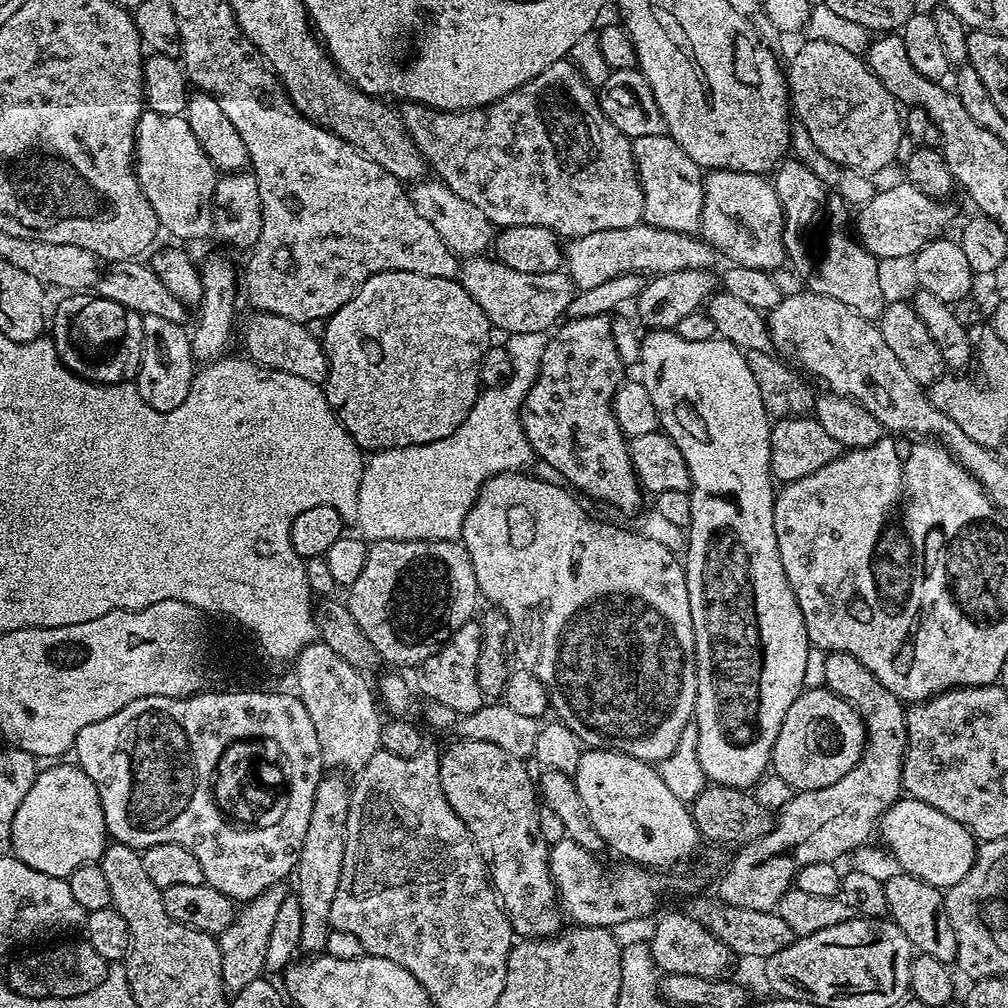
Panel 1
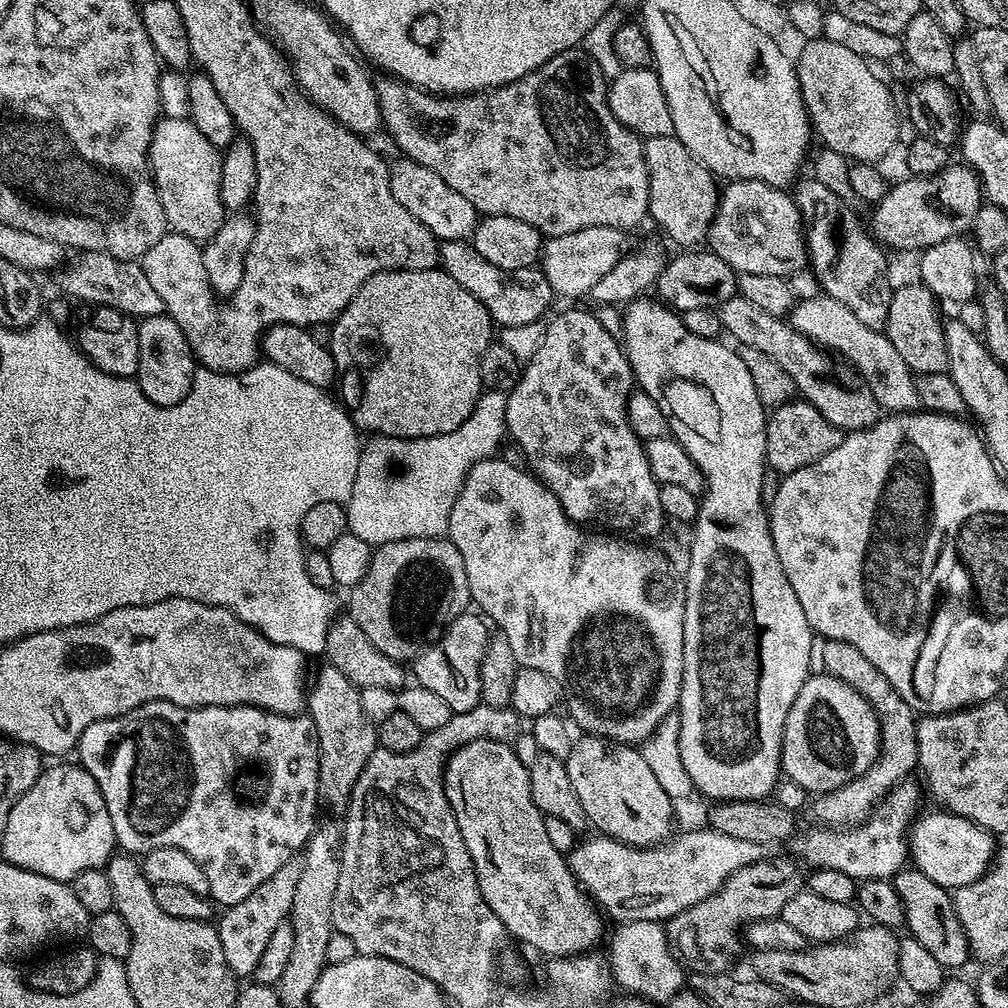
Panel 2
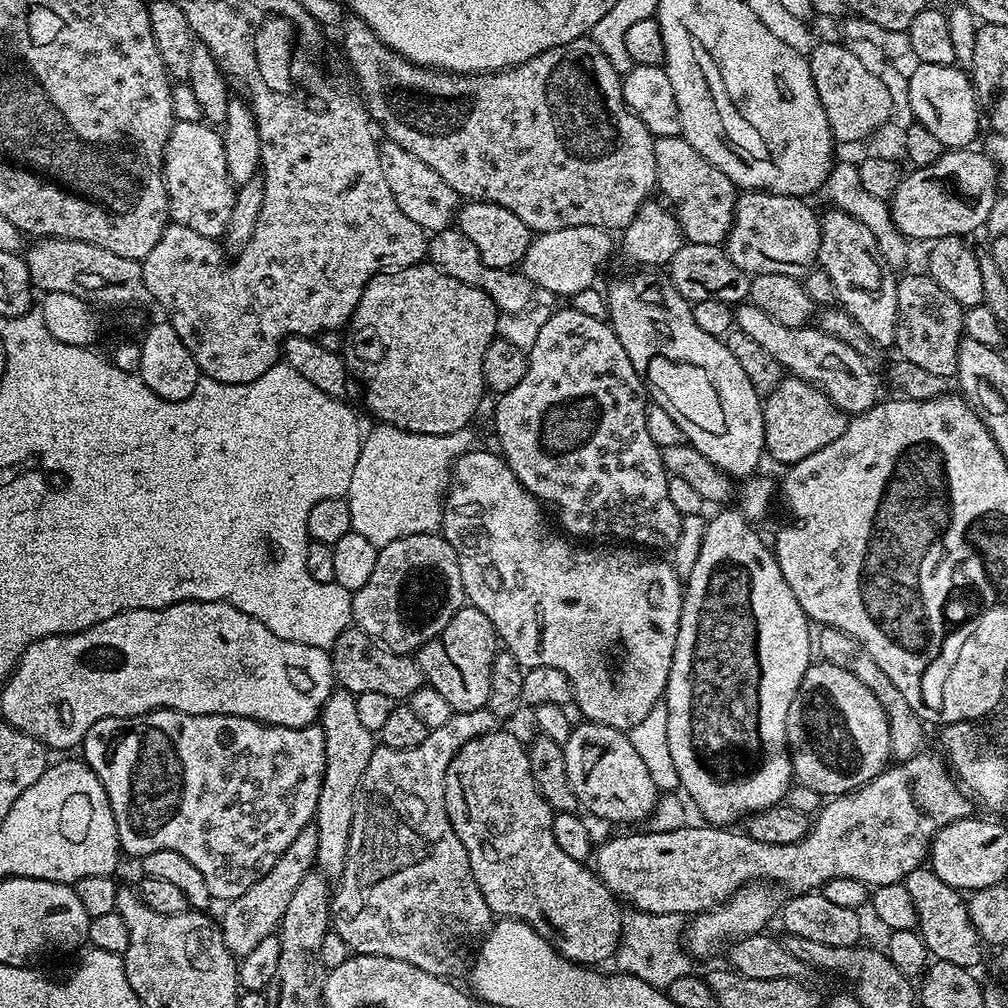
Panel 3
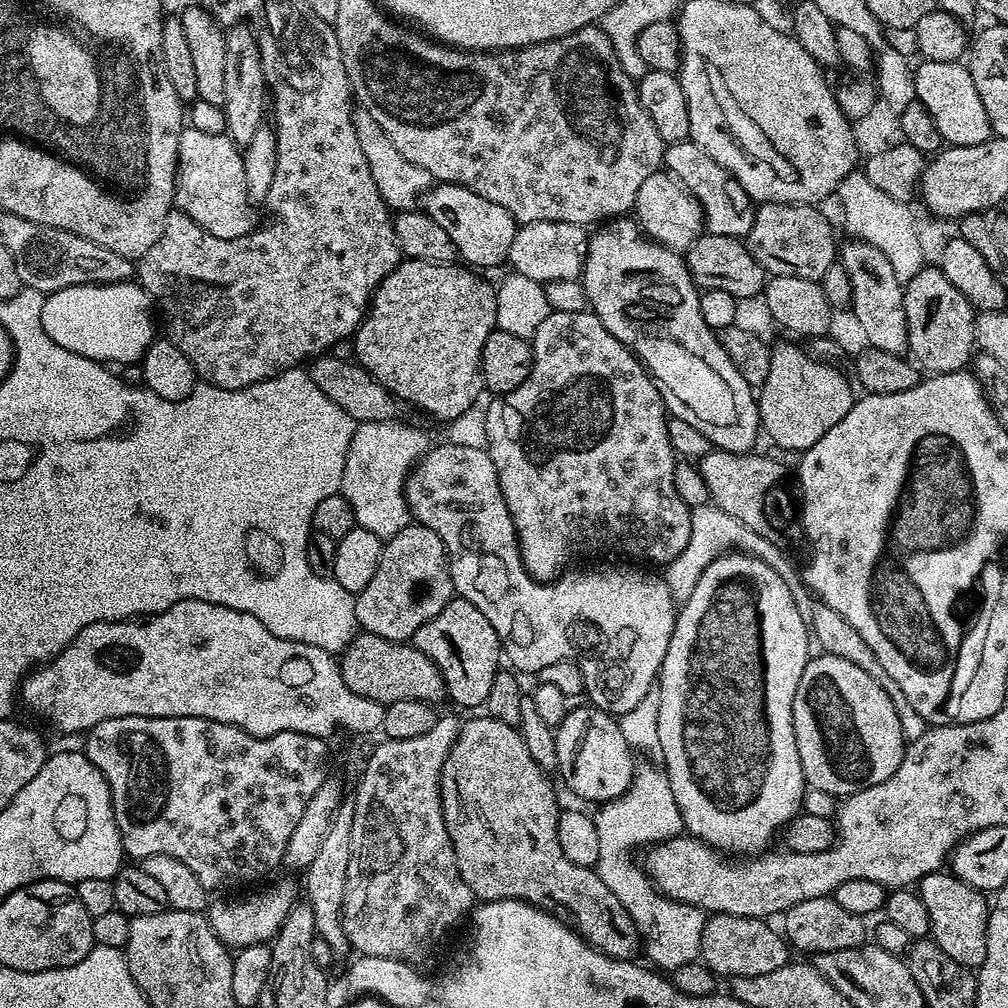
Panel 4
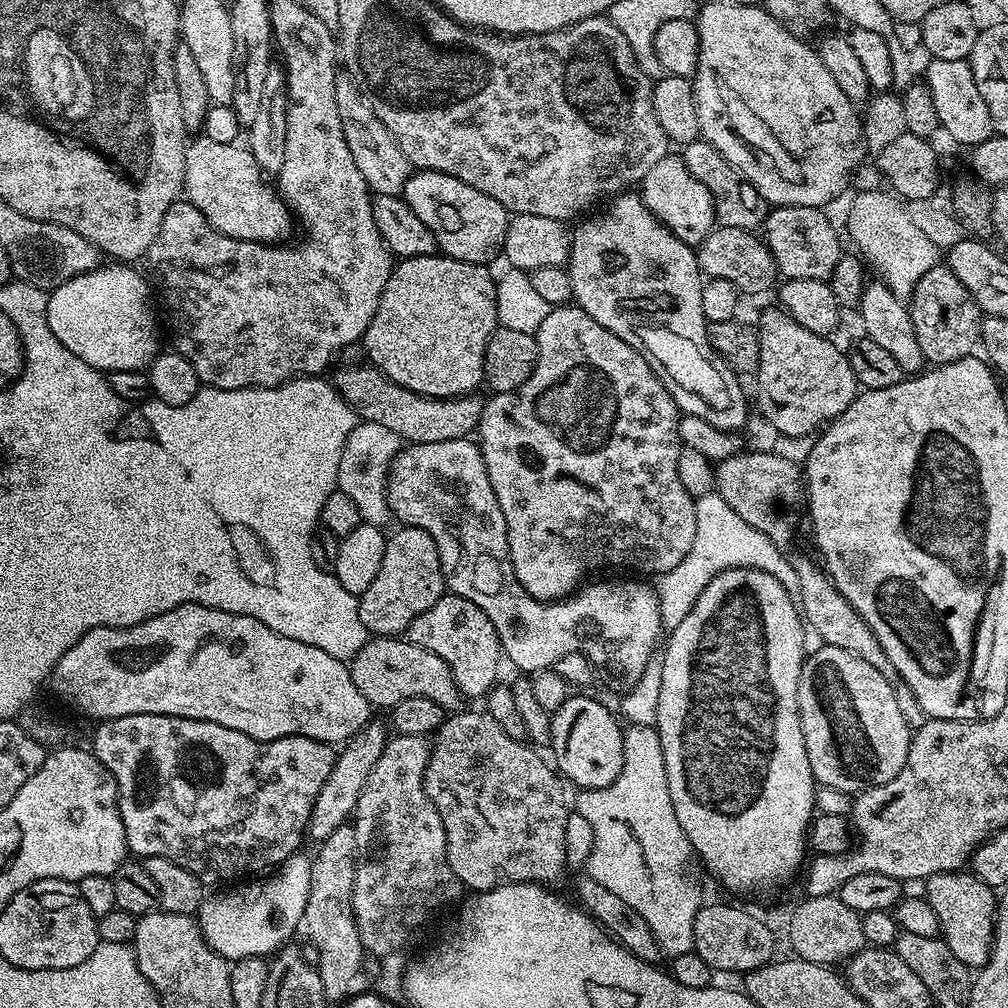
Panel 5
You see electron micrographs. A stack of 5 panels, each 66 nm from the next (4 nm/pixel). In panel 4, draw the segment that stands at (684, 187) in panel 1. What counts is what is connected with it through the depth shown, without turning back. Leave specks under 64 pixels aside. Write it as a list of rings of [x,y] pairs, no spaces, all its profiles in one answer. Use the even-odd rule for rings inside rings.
[[[690,138],[677,144],[667,145],[664,150],[663,167],[700,203],[700,208],[704,212],[707,235],[747,237],[756,217],[754,201],[727,170],[718,166],[718,162],[710,158],[710,154],[706,154],[706,150],[699,148]]]

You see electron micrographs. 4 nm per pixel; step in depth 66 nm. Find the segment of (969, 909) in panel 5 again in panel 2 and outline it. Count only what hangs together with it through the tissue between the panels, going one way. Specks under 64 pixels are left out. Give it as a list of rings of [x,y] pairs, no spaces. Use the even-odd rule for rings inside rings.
[[[915,866],[901,868],[894,877],[894,883],[898,890],[898,898],[902,898],[904,923],[911,936],[922,942],[922,946],[926,946],[926,950],[930,950],[930,954],[938,958],[938,962],[945,970],[960,968],[970,960],[968,939],[956,913],[953,893],[930,882],[930,878],[926,878],[926,874],[922,874]]]

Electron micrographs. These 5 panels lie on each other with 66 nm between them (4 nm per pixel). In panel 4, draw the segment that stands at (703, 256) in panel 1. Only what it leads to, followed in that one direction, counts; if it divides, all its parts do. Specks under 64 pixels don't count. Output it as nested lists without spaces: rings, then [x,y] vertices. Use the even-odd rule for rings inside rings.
[[[534,222],[519,225],[514,234],[514,242],[510,242],[507,263],[512,264],[512,272],[532,278],[543,285],[560,279],[575,280],[584,270],[589,235],[589,229],[585,225],[570,222]]]

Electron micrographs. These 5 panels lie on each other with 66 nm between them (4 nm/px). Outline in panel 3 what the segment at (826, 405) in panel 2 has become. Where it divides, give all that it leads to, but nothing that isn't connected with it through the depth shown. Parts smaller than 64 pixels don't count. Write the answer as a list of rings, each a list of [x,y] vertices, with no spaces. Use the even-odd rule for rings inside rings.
[[[750,302],[741,303],[735,309],[734,324],[742,334],[747,334],[776,358],[785,371],[823,387],[833,404],[847,415],[864,413],[879,401],[878,382],[865,358],[851,341],[838,339],[810,324],[802,327],[784,326]]]

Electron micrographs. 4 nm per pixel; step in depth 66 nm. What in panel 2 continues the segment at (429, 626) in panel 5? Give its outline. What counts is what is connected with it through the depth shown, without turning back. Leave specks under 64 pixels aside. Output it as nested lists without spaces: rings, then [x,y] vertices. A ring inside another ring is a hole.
[[[469,610],[463,612],[443,632],[435,644],[423,648],[411,661],[410,672],[432,696],[437,696],[448,707],[449,713],[474,710],[480,702],[480,663],[488,649],[490,624],[483,615]]]

